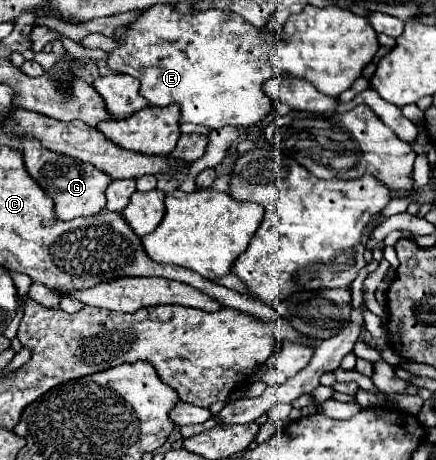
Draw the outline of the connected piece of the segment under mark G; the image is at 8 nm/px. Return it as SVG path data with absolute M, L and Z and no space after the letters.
M24 139L22 145L24 145L26 171L44 189L44 193L54 201L54 213L56 217L60 217L60 221L72 221L76 217L96 215L98 211L104 209L104 191L112 183L110 175L100 173L90 163L82 163L72 157L46 151L34 139Z

